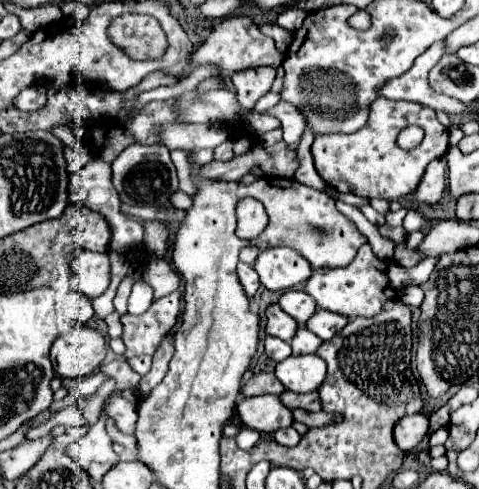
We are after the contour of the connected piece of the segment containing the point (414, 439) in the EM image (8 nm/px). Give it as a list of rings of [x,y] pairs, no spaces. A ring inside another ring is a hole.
[[[422,413],[406,415],[394,423],[394,441],[402,451],[410,451],[422,441],[422,437],[428,435],[428,431],[430,431],[430,425],[426,415]]]

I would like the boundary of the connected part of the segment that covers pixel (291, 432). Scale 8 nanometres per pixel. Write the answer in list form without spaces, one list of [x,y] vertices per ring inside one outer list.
[[[288,427],[288,429],[278,429],[278,431],[274,433],[274,439],[276,439],[280,445],[294,447],[294,445],[298,445],[300,435],[298,435],[298,431],[296,431],[294,427]]]

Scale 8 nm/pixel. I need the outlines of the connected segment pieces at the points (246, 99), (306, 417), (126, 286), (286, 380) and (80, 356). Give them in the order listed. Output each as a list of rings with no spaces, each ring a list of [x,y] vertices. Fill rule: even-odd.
[[[246,69],[246,73],[234,73],[232,83],[242,109],[252,111],[256,101],[264,97],[276,77],[276,69]]]
[[[294,409],[294,419],[300,421],[300,423],[306,423],[308,427],[324,427],[324,425],[332,425],[332,423],[340,423],[342,421],[342,415],[338,413],[308,413],[308,411],[302,411],[302,409]]]
[[[126,277],[126,279],[120,283],[120,287],[118,287],[118,293],[116,293],[116,297],[114,297],[114,307],[116,307],[116,311],[118,311],[120,315],[126,315],[126,313],[128,313],[128,311],[126,311],[126,301],[128,301],[128,295],[130,295],[132,285],[134,285],[134,281],[130,281],[130,277]]]
[[[316,355],[288,357],[276,365],[278,381],[294,393],[316,391],[326,377],[326,363]]]
[[[90,327],[72,329],[70,333],[60,335],[52,349],[50,361],[58,377],[82,379],[88,377],[106,357],[104,337]]]

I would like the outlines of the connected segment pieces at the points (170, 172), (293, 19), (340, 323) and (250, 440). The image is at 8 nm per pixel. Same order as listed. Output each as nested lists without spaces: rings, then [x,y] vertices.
[[[134,143],[126,147],[112,161],[112,183],[120,195],[120,201],[126,205],[164,205],[170,201],[170,195],[178,189],[176,167],[170,159],[170,149],[166,145],[140,145]]]
[[[286,9],[286,11],[282,11],[282,13],[276,17],[276,23],[278,23],[280,27],[288,29],[288,31],[296,31],[296,29],[302,25],[304,17],[306,17],[306,11]]]
[[[318,309],[306,323],[306,329],[310,329],[314,335],[318,335],[322,341],[330,341],[336,333],[340,333],[348,325],[348,317],[342,317],[338,313],[322,311]]]
[[[244,427],[244,429],[236,435],[236,443],[238,443],[238,447],[242,447],[242,449],[252,449],[258,439],[260,439],[260,433],[254,431],[254,429],[248,429],[248,427]]]

